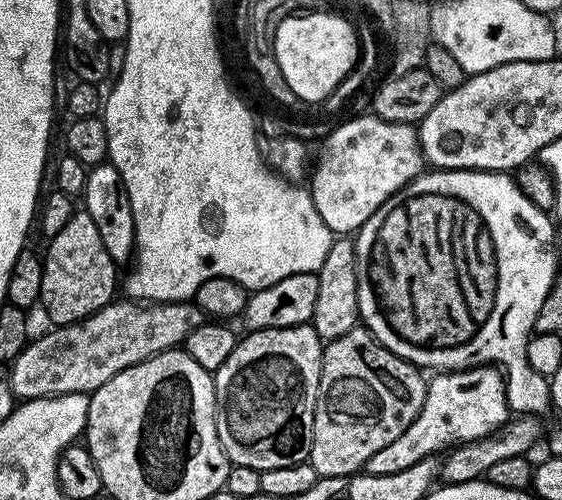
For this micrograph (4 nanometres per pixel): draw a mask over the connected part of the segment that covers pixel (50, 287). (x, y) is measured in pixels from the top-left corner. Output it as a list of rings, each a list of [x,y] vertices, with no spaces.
[[[75,210],[63,230],[48,237],[47,244],[49,249],[43,252],[41,262],[43,286],[39,304],[45,307],[52,323],[57,326],[74,324],[108,306],[114,299],[113,291],[119,288],[119,268],[103,247],[103,237],[99,235],[91,214]]]

